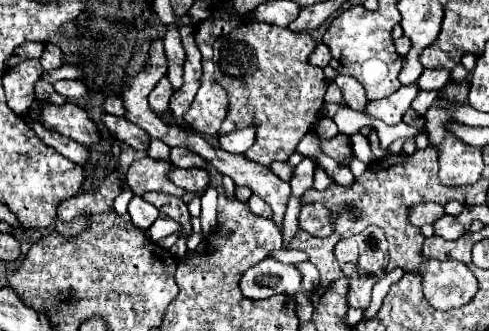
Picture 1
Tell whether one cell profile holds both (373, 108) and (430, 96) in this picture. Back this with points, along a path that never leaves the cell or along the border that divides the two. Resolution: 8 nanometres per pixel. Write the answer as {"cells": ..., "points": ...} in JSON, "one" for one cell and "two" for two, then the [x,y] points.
{"cells":"two","points":[[410,108],[412,101],[414,101],[414,99],[418,96],[418,93],[420,91]]}

